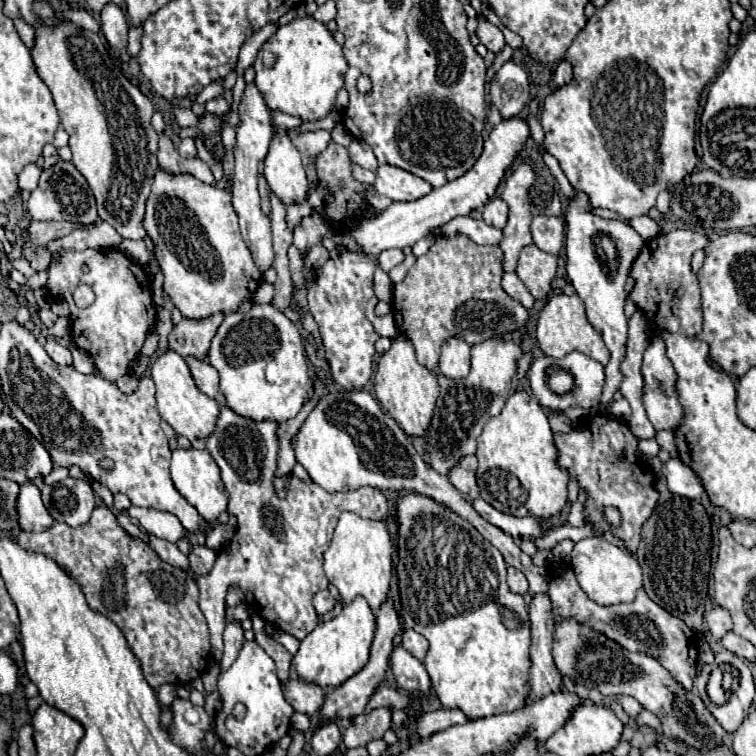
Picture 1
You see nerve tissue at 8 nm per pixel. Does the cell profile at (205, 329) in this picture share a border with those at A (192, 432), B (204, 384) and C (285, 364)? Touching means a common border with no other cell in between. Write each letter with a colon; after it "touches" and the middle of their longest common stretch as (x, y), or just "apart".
A: touches (177, 353)
B: touches (195, 358)
C: touches (213, 337)

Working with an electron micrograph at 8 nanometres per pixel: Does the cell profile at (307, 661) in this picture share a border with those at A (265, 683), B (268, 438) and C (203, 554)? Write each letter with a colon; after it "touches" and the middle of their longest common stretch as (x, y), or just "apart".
A: apart
B: touches (311, 631)
C: apart

